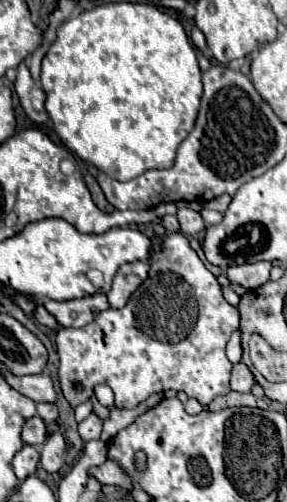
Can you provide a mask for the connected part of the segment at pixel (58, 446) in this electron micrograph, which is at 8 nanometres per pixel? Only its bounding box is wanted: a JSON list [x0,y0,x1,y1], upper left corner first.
[41,431,67,473]

